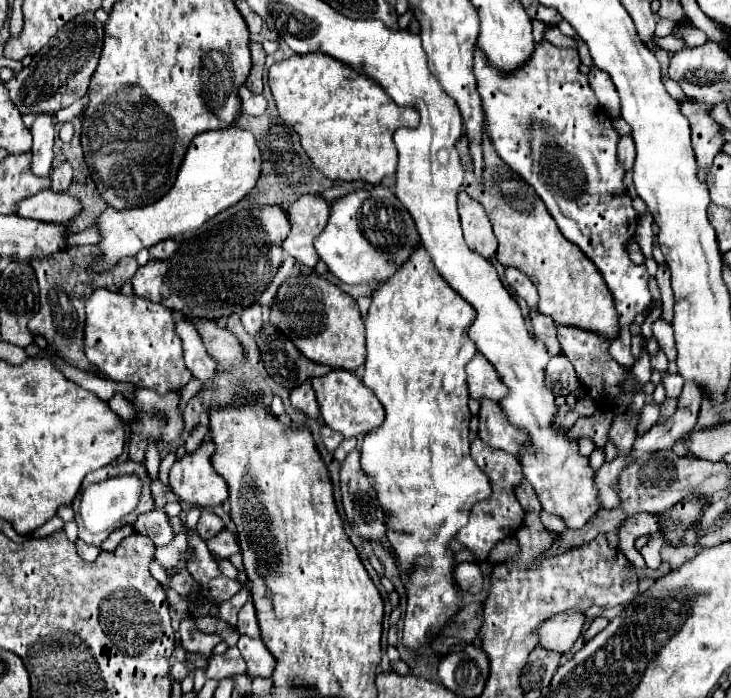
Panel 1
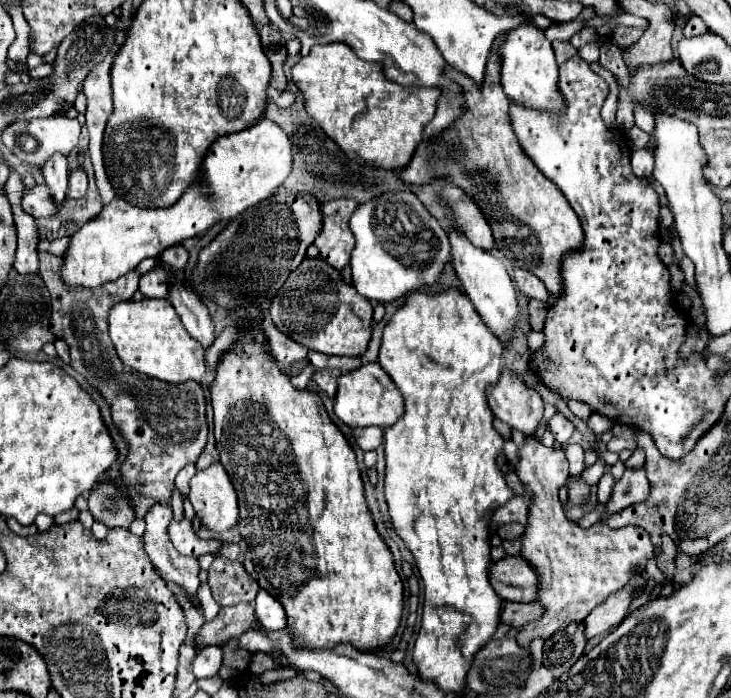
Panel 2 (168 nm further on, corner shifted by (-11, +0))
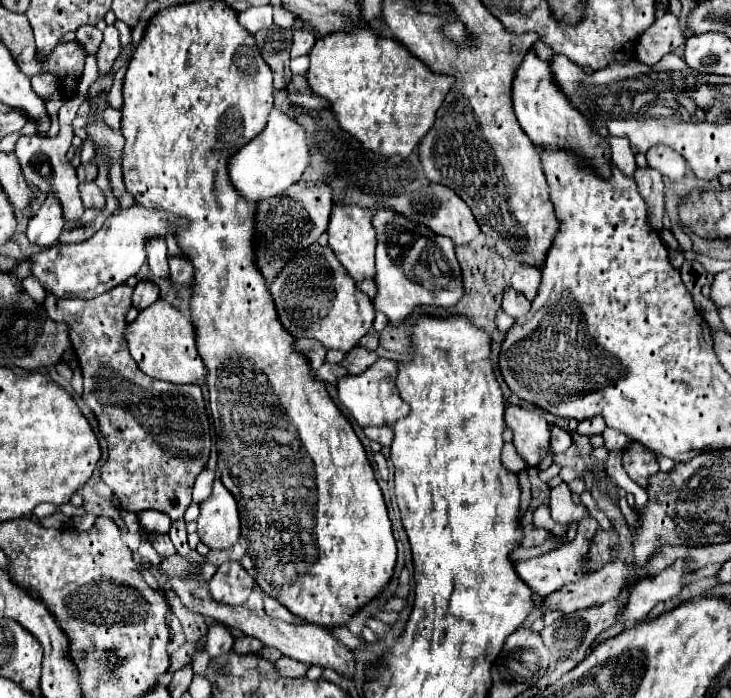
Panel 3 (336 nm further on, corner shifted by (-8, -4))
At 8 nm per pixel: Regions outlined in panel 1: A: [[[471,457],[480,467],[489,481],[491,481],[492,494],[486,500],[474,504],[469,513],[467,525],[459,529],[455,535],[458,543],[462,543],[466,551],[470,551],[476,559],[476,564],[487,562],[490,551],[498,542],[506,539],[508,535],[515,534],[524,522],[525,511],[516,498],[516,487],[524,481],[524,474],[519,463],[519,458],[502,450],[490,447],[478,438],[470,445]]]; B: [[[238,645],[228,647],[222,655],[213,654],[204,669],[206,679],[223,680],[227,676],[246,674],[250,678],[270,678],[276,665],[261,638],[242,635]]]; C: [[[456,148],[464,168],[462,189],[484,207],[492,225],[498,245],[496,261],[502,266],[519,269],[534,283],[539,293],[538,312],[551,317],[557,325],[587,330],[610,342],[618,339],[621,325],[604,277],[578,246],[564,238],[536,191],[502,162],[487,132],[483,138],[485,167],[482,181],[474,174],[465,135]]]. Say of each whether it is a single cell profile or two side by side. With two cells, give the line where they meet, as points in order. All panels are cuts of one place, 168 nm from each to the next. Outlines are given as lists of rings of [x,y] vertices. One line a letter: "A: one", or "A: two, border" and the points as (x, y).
A: one
B: two, border (237, 645), (237, 649), (245, 662), (247, 672)
C: one

